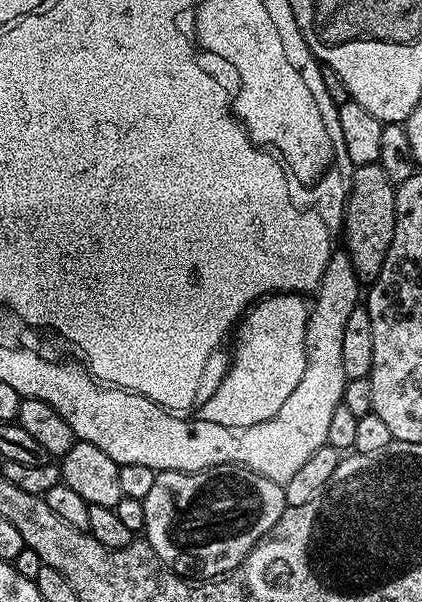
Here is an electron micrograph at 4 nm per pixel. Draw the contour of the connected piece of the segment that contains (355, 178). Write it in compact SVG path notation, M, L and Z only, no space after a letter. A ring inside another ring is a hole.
M360 164L350 173L351 190L347 197L347 207L343 210L343 226L341 240L345 245L348 258L353 262L355 277L360 282L374 282L381 274L381 266L385 266L385 258L389 254L389 246L393 242L395 229L395 189L389 174L378 164Z

